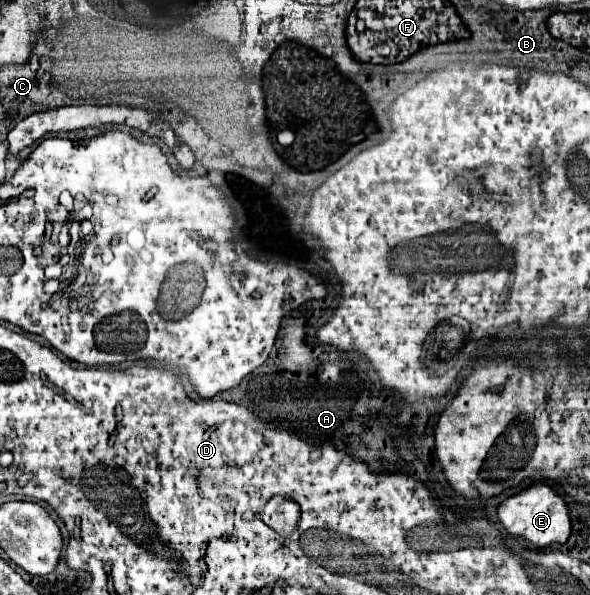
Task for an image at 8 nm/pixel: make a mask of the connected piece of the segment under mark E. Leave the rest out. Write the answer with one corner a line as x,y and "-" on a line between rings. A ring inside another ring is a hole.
534,484
524,492
504,500
498,508
498,520
514,538
524,538
528,544
546,548
550,544
564,544
570,536
570,518
564,500
546,484

